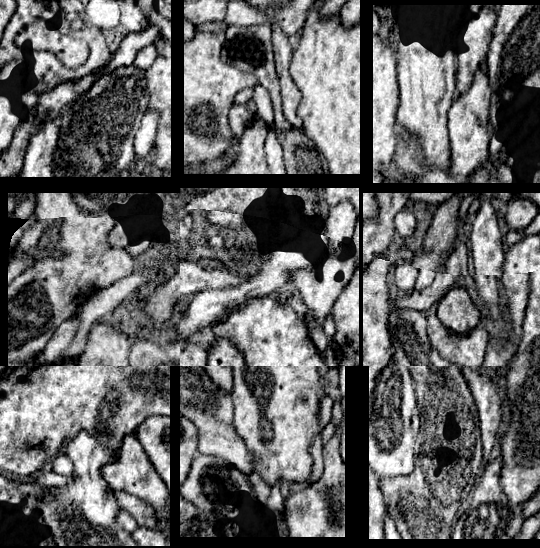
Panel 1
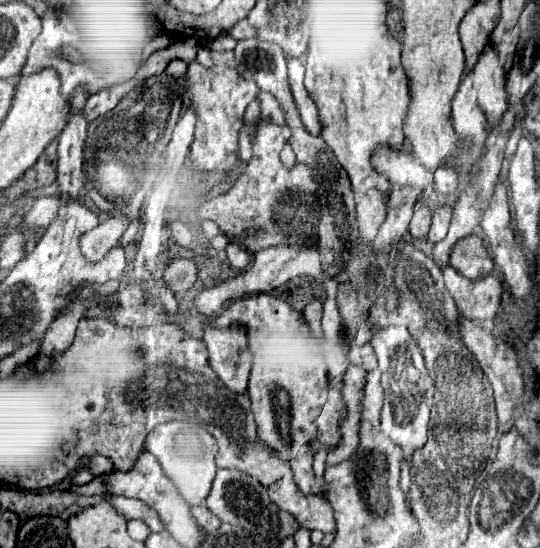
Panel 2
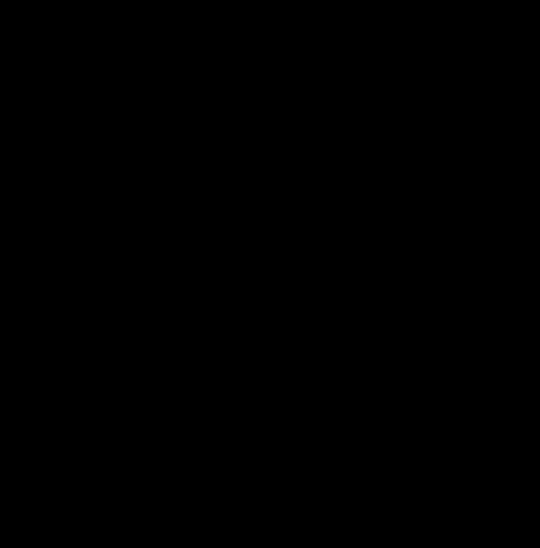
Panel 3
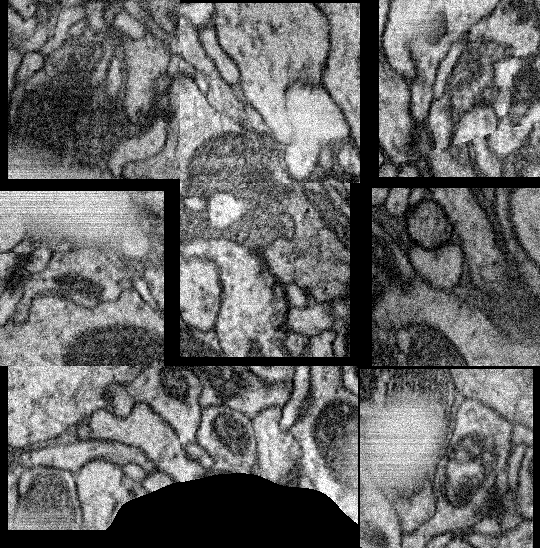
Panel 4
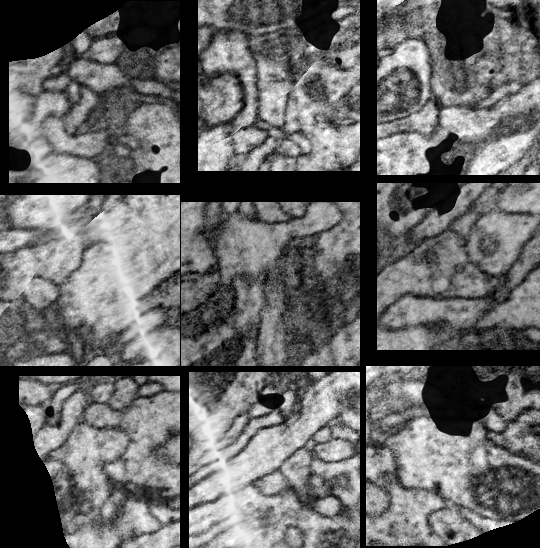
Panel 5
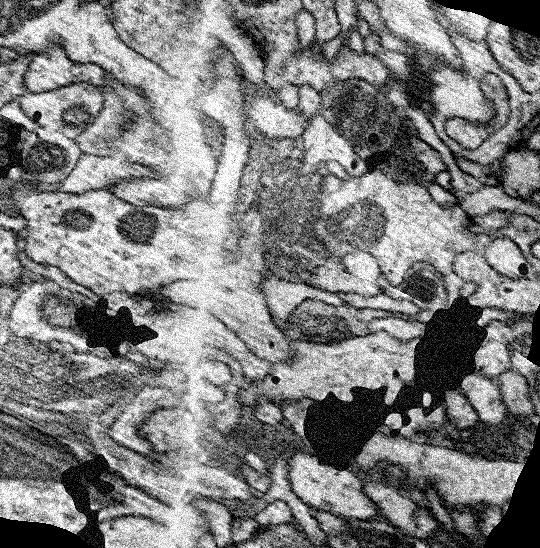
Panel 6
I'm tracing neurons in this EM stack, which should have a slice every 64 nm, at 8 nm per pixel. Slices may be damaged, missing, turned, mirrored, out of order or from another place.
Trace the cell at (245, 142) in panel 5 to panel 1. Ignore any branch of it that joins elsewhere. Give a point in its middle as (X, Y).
(406, 273)

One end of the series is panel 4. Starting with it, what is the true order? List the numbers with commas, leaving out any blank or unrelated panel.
4, 2, 1, 6, 5

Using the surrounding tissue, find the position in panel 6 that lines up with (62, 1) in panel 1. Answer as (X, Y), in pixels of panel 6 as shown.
(520, 137)

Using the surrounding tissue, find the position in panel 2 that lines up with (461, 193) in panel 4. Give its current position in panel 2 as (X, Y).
(504, 224)

